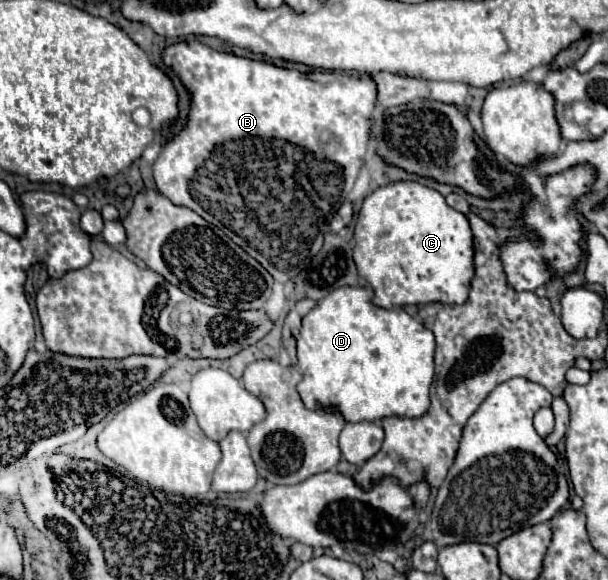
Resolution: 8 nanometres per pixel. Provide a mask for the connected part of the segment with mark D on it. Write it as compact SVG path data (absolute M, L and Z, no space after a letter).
M343 287L331 291L323 301L315 305L305 317L303 317L303 327L301 327L301 337L297 341L297 359L299 367L303 371L303 379L297 385L297 391L301 395L301 401L305 403L307 409L317 409L317 407L335 407L345 421L377 421L383 417L421 417L429 409L429 387L433 381L433 353L435 353L435 337L433 333L415 317L407 315L401 307L397 309L383 309L371 303L373 299L373 289L371 287Z

